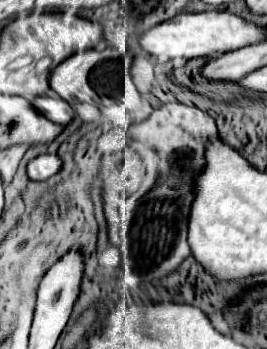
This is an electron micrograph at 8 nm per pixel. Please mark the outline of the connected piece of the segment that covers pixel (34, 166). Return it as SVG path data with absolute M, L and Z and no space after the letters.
M42 154L28 162L26 172L28 172L30 180L48 180L50 176L54 176L60 170L60 166L62 166L62 162L56 154Z

